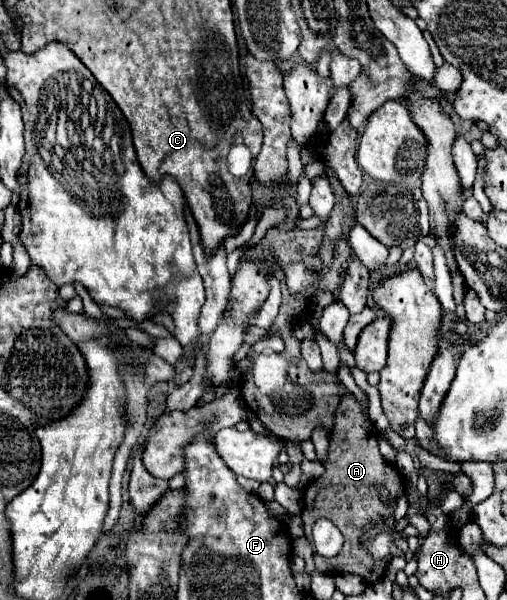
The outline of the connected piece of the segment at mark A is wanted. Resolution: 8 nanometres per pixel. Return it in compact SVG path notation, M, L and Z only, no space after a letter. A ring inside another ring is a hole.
M345 393L341 397L335 427L329 437L329 453L323 461L325 473L311 481L303 491L303 529L305 537L311 541L311 527L317 517L325 517L339 527L343 533L343 549L335 557L321 557L313 553L315 569L321 573L337 575L337 573L353 573L363 577L367 583L375 583L383 577L389 557L395 553L395 519L393 511L385 507L379 499L379 487L387 487L393 497L399 497L405 489L403 475L383 459L377 447L377 431L369 421L369 415L363 413L361 403L353 393Z

